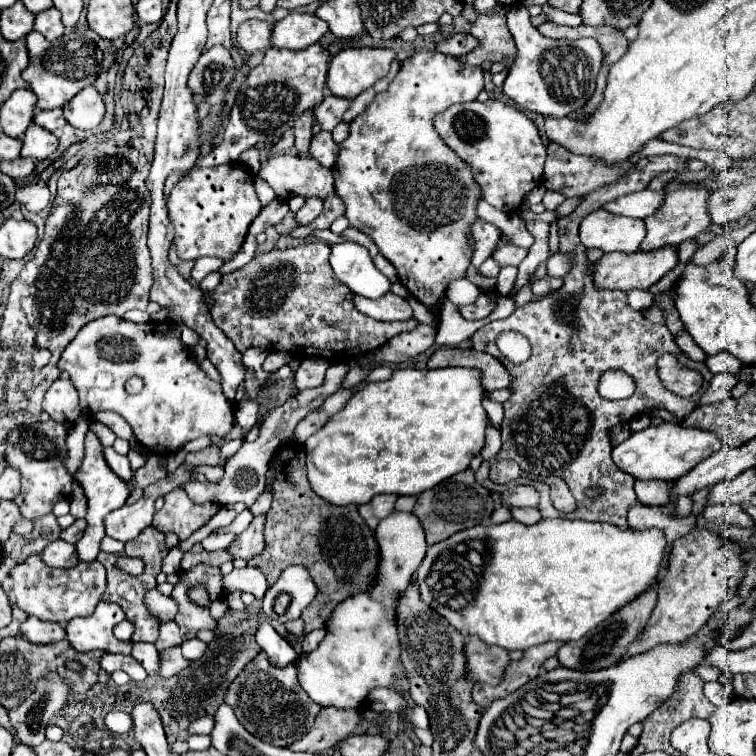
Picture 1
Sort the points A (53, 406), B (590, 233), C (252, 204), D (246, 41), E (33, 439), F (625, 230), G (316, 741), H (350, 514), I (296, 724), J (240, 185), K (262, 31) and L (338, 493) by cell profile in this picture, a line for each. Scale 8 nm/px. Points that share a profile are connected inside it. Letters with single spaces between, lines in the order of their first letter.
A
B F
C J
D K
E
G
H
I
L

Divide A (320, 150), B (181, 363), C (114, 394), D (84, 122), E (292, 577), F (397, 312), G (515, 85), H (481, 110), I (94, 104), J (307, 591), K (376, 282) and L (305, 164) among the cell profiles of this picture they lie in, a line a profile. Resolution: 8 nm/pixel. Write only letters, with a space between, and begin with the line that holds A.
A
B C
D I
E J
F
G
H
K
L

